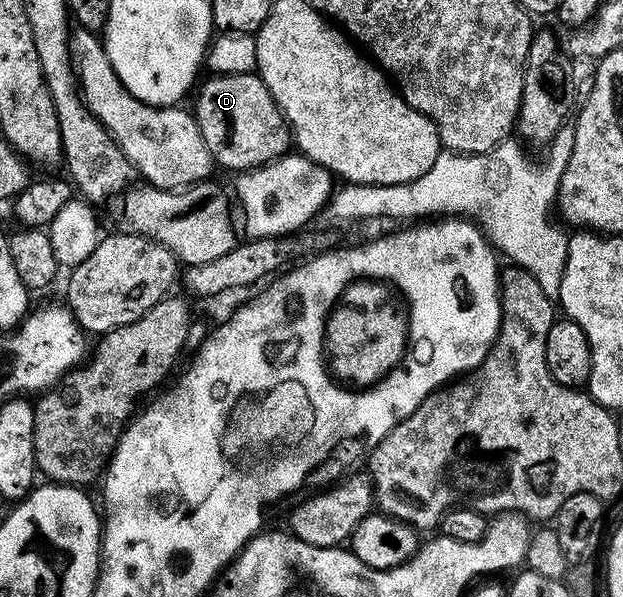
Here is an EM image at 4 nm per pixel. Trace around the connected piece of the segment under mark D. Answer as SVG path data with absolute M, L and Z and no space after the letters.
M258 72L239 74L225 74L208 76L208 81L203 86L198 86L199 94L195 97L193 116L197 127L201 131L201 139L205 139L205 147L209 147L212 162L216 166L224 165L234 171L255 169L258 165L268 165L284 156L292 148L293 138L291 127L283 117L282 111L277 107L269 87L259 78Z

